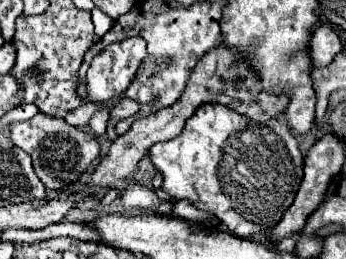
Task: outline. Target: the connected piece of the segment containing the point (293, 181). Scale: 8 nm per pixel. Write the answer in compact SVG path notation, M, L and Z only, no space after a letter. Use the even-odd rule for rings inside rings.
M203 104L187 120L183 132L167 142L159 142L149 150L151 162L163 176L163 190L173 198L187 198L199 210L209 210L235 236L251 238L277 226L281 216L293 204L303 180L303 154L285 122L271 118L267 124L251 122L221 104Z

